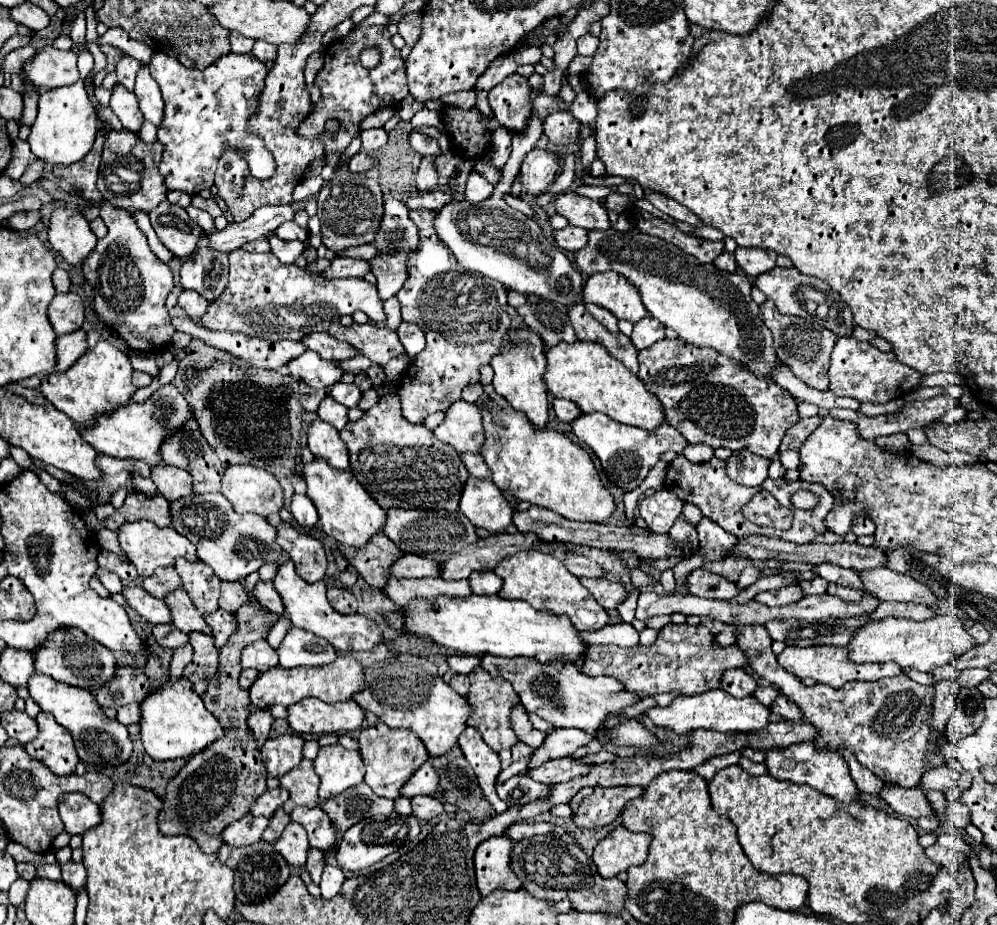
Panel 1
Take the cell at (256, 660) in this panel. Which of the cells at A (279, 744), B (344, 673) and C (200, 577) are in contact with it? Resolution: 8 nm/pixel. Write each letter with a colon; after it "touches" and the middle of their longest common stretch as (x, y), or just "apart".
A: apart
B: touches (269, 668)
C: apart

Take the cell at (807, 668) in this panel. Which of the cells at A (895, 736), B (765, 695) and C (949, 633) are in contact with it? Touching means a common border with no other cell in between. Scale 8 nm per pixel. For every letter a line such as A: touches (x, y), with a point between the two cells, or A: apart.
A: touches (856, 680)
B: apart
C: touches (869, 662)

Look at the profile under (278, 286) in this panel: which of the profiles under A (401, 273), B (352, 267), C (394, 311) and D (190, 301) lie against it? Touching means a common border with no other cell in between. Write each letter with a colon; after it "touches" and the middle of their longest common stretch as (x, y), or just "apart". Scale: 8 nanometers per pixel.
A: touches (378, 293)
B: touches (340, 277)
C: touches (383, 310)
D: touches (204, 313)

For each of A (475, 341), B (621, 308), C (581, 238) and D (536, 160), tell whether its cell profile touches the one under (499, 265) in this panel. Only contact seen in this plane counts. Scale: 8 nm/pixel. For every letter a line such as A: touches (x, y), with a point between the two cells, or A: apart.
A: touches (459, 262)
B: touches (580, 290)
C: touches (557, 246)
D: touches (523, 160)

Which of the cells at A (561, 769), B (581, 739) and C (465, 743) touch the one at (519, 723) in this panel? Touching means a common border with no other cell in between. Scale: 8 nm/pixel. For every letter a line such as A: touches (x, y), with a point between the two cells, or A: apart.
A: apart
B: touches (541, 742)
C: apart

